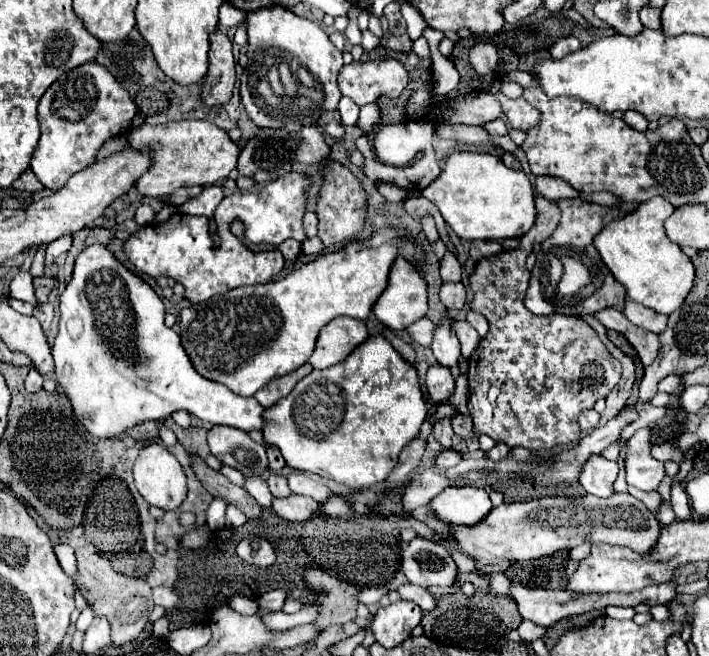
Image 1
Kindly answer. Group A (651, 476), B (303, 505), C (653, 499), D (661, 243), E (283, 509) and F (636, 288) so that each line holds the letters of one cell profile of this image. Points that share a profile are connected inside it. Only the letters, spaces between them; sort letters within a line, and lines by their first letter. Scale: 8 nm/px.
A
B E
C
D F

